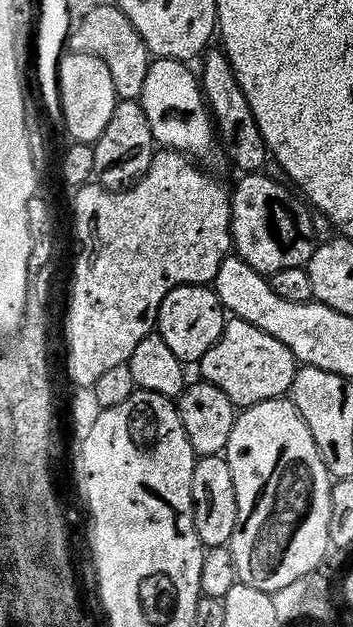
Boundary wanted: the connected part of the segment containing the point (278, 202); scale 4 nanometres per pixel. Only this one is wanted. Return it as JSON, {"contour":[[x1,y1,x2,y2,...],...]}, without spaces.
{"contour":[[264,173,241,176,241,181,236,185,236,193,234,189,231,194,232,243,235,256,250,263,254,271,265,275,303,269,316,253,317,218,313,210,283,180,275,181,268,176]]}

